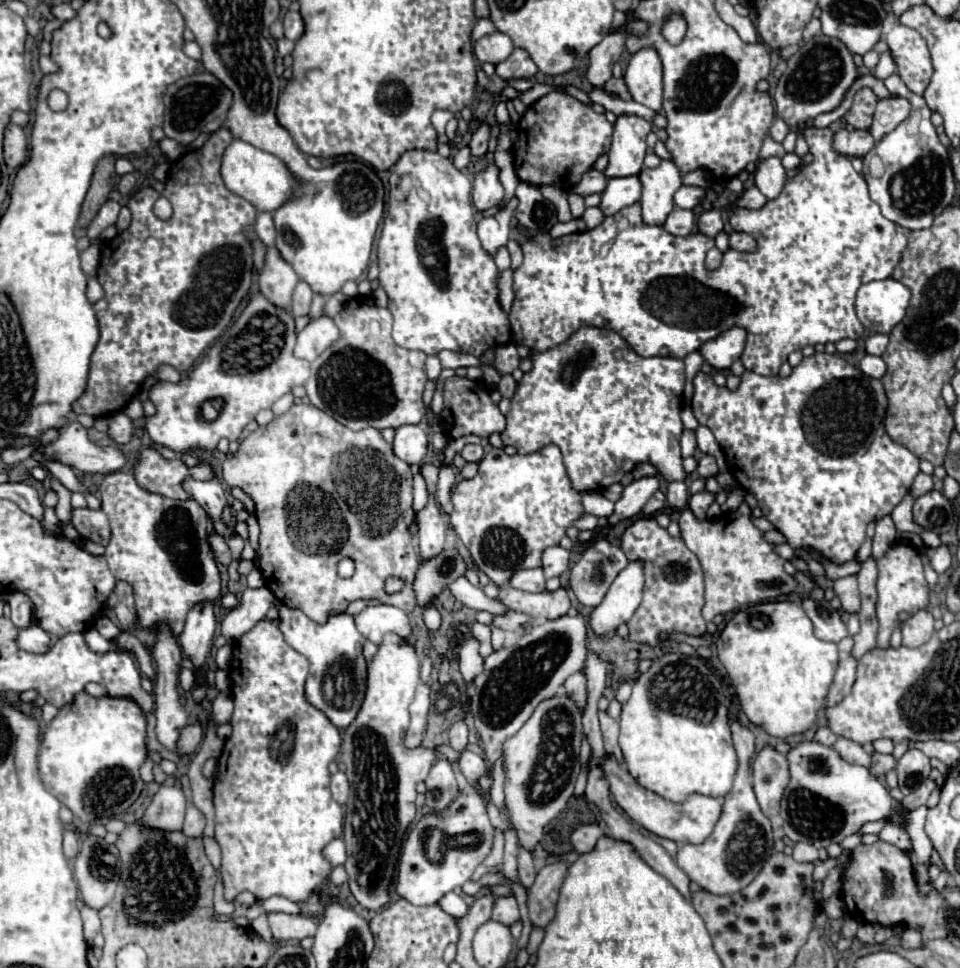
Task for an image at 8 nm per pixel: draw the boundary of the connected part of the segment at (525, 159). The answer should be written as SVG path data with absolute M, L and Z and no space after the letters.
M550 92L536 100L528 112L522 116L518 124L518 142L514 144L514 166L516 174L522 182L528 184L554 184L562 190L572 188L586 170L592 168L594 160L598 158L600 152L606 152L612 142L612 124L606 120L604 114L596 114L590 106L582 104L580 100L560 94L560 92Z

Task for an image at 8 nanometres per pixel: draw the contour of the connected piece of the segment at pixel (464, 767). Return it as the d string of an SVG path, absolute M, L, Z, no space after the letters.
M464 752L464 754L460 756L460 770L462 770L462 774L466 776L468 782L476 782L476 780L484 774L486 764L484 764L484 760L482 760L478 754L474 754L474 752Z

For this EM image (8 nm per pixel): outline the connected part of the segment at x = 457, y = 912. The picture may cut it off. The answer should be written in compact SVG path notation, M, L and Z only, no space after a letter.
M448 892L446 896L442 896L442 898L438 900L438 904L440 904L440 908L444 908L444 912L448 912L448 914L454 916L454 918L464 916L466 910L468 910L468 904L462 900L462 896L458 896L458 894L454 894L454 892Z

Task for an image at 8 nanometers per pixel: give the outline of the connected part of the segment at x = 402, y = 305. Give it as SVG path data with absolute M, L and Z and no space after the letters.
M428 150L404 152L400 156L400 160L396 162L396 166L392 168L388 216L384 220L382 236L380 236L380 242L378 242L378 264L380 264L378 282L388 294L388 310L394 316L394 332L392 332L394 342L398 346L402 346L402 348L422 350L424 354L438 354L440 350L454 350L454 352L462 352L462 354L482 356L488 348L512 342L512 330L510 330L508 316L504 314L504 310L502 310L502 306L498 302L498 282L496 282L498 280L498 272L496 272L494 260L482 250L480 240L476 236L476 220L474 220L474 214L472 214L472 198L470 196L472 196L472 182L468 180L468 176L462 174L460 170L456 170L452 166L452 160L440 156L438 152L428 152Z

